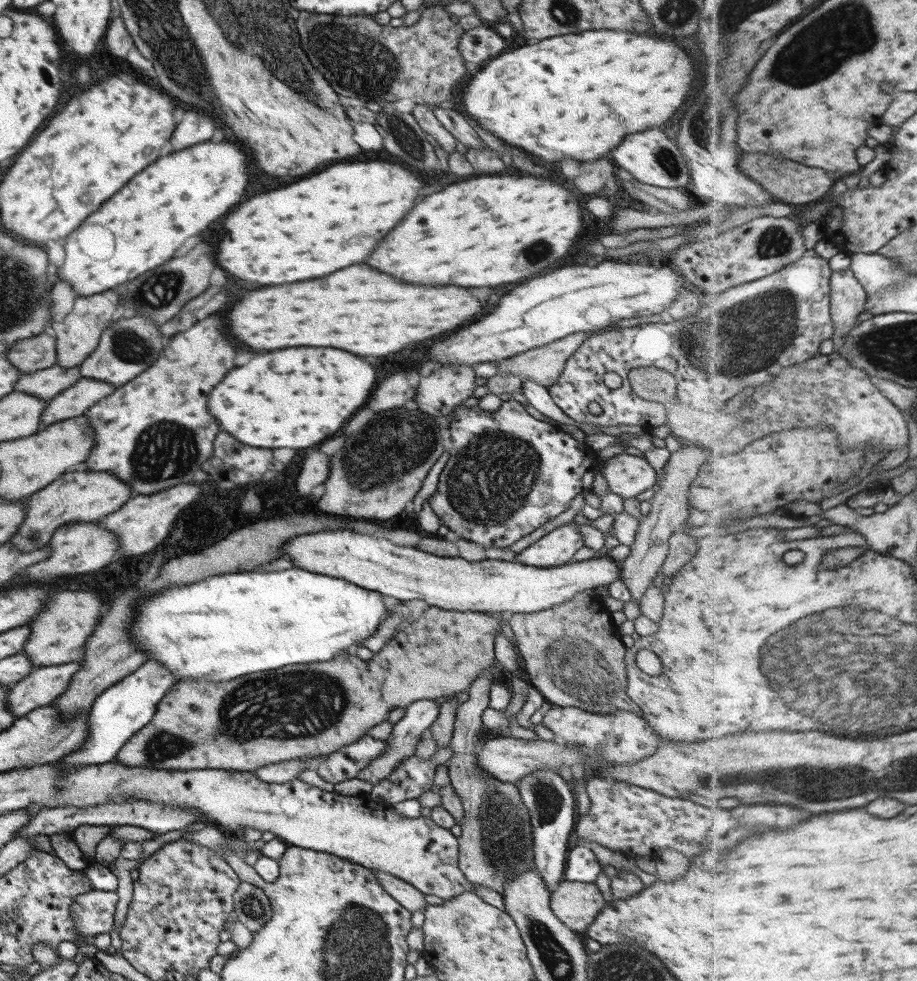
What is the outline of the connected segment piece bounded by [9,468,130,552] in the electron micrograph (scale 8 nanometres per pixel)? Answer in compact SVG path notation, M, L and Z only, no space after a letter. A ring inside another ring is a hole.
M70 470L60 475L60 478L46 485L37 493L24 498L24 512L26 517L22 526L12 535L9 542L20 552L32 552L48 545L57 528L68 522L96 522L106 514L118 510L126 500L130 500L130 488L120 482L118 478L104 474L104 472L88 472L88 470ZM70 500L70 502L68 502Z

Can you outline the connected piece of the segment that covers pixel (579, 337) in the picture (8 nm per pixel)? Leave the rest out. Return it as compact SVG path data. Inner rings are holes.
M574 332L550 344L532 348L516 356L502 359L498 363L498 376L518 376L521 382L532 380L549 389L558 382L566 360L582 343L589 338L590 332Z

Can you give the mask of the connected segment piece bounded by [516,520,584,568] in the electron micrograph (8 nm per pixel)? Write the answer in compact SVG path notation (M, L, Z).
M575 520L554 529L536 543L516 555L518 564L550 568L570 563L573 554L584 546L584 538L578 532Z

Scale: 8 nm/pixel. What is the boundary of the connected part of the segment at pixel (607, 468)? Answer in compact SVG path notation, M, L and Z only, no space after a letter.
M626 452L605 461L603 476L609 484L608 492L622 498L637 497L656 485L657 471L644 457Z

